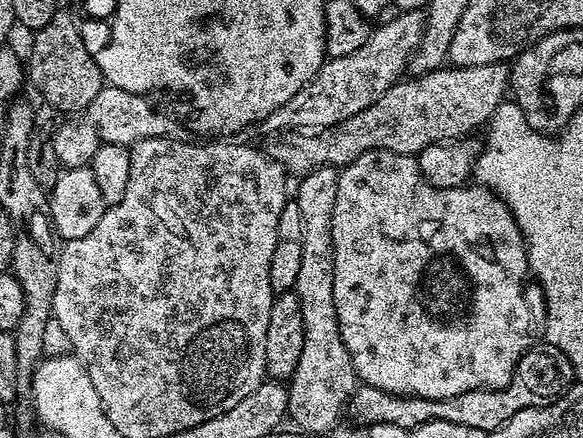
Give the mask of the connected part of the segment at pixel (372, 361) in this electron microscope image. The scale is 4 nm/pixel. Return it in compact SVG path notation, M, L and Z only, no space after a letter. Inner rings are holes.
M370 150L361 156L357 156L357 160L353 160L348 166L342 167L339 170L337 204L333 204L333 220L331 223L333 224L333 308L337 308L337 324L341 328L341 340L345 340L345 348L353 360L355 377L362 385L381 388L385 392L400 394L401 396L445 400L453 396L461 396L461 392L469 392L470 390L497 390L499 387L509 384L509 380L513 376L517 364L522 360L524 352L536 345L538 338L535 337L540 337L541 323L545 317L545 307L543 304L543 295L538 285L531 284L531 287L527 290L526 282L527 278L529 282L529 271L527 269L527 250L523 244L523 234L520 233L515 224L515 218L511 214L511 209L508 208L505 202L499 199L495 191L478 184L464 184L454 186L453 188L437 188L423 179L418 161L412 155L398 154L397 152L389 152L388 150Z

